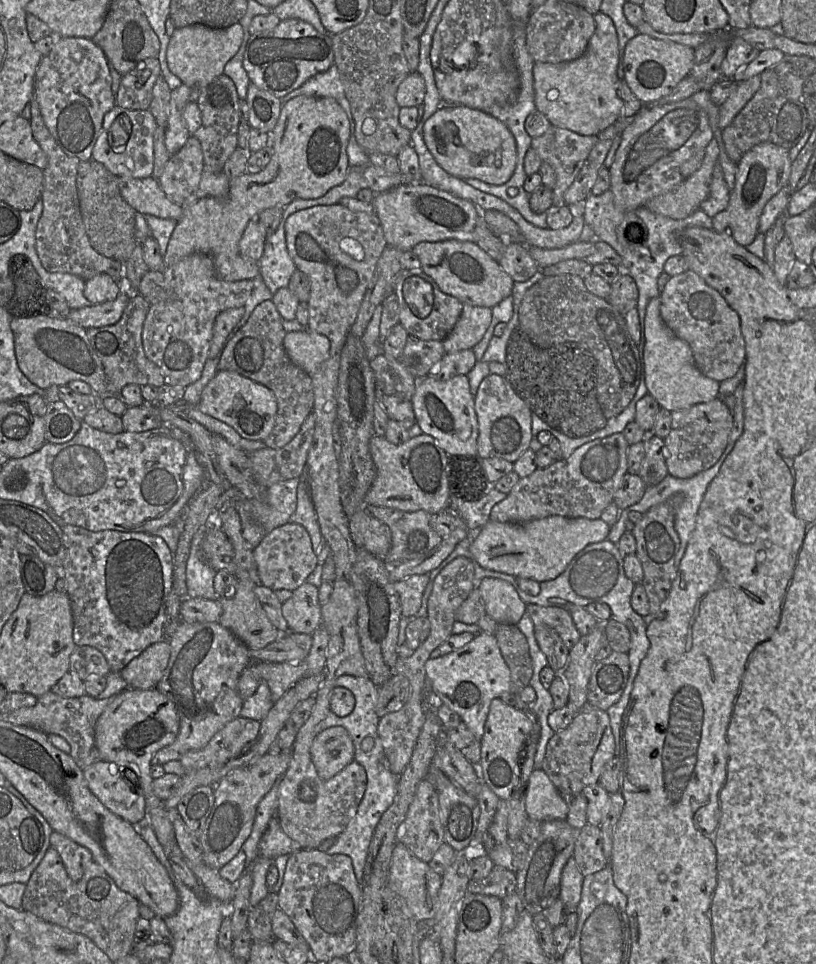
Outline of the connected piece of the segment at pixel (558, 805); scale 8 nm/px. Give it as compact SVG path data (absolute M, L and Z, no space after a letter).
M534 769L530 775L525 807L529 819L539 822L566 820L568 815L562 794L542 769Z

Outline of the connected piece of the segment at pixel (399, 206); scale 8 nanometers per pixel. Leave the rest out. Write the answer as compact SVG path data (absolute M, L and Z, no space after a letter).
M404 183L388 191L375 194L372 205L379 218L387 245L403 252L420 242L445 240L476 243L476 223L481 210L471 201L422 183Z

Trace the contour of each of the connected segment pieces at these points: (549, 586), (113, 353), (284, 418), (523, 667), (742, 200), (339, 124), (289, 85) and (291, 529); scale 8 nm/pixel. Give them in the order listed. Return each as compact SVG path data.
M464 538L463 540L461 540L456 545L452 553L436 569L428 572L428 576L430 579L422 596L421 607L415 615L417 617L426 617L427 602L433 588L433 580L448 563L450 563L453 559L459 556L467 557L471 559L473 563L474 588L477 587L478 583L486 577L503 579L515 588L520 598L526 604L537 604L540 606L558 606L568 610L569 612L570 605L587 606L588 604L595 602L606 603L611 609L612 617L623 623L630 632L630 648L628 651L630 670L628 681L618 702L610 706L607 710L610 718L612 733L615 740L617 756L617 751L619 750L620 722L622 719L622 715L629 702L630 694L633 689L634 680L638 673L640 662L645 657L650 647L650 641L646 633L647 619L639 615L632 608L631 605L631 595L635 587L635 583L627 578L625 575L623 568L624 555L619 551L617 545L608 539L605 539L601 542L589 544L571 559L565 570L559 576L557 576L555 579L541 582L539 594L537 594L536 596L532 596L527 594L526 592L523 592L519 587L517 587L514 579L509 574L496 572L481 567L469 551L470 543L471 541L468 538Z
M131 293L117 323L86 329L90 343L101 360L110 395L119 395L128 384L152 385L159 388L165 383L160 368L146 357L142 345L142 330L149 307L149 302L143 296Z
M272 299L263 301L254 308L247 322L229 337L219 355L218 363L218 370L235 371L266 386L275 395L275 425L272 432L263 440L266 447L273 449L282 448L292 440L312 412L314 405L312 380L287 356L283 346L285 335L282 317Z
M498 624L494 635L501 654L510 670L511 689L507 692L513 692L516 696L516 705L514 707L531 715L530 703L523 700L520 695L521 691L530 685L533 676L533 663L527 638L515 624Z
M761 143L747 151L737 164L735 185L727 207L712 217L713 229L726 233L740 245L753 242L758 232L760 216L765 204L786 186L791 172L789 152L772 143Z
M299 95L283 103L275 127L270 132L272 156L266 167L256 174L245 172L229 182L225 197L202 197L183 208L170 237L163 260L165 268L193 253L209 255L218 277L226 281L254 279L260 274L259 263L241 256L239 241L248 222L268 208L285 207L295 199L322 197L334 186L340 185L348 171L346 147L350 135L349 120L343 108L330 97Z
M297 18L280 20L274 28L250 35L243 56L243 67L250 82L278 98L333 64L331 35L320 33L311 24Z
M288 522L266 533L260 543L253 549L260 584L276 590L294 591L313 572L318 564L311 538L307 530L297 523Z

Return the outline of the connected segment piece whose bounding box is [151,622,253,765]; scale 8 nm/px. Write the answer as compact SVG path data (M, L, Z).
M181 622L167 641L170 645L169 663L156 689L175 705L179 732L170 745L153 755L151 765L163 765L168 761L179 760L186 752L204 747L223 726L239 717L244 700L238 693L238 682L243 671L253 662L249 648L219 623Z

